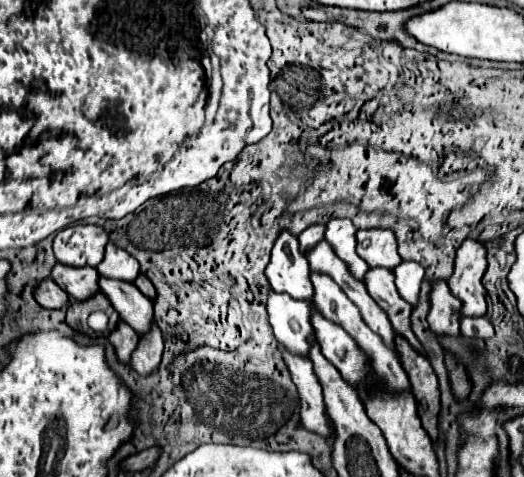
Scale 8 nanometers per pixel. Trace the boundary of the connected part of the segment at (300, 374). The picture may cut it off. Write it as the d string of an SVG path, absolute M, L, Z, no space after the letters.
M284 346L280 348L282 352L282 360L290 372L292 382L298 388L300 394L300 416L302 416L302 424L320 434L320 436L332 436L334 434L334 426L330 422L330 418L324 412L324 400L322 400L322 386L318 384L312 364L306 356L300 354L292 354L290 350L286 350Z

